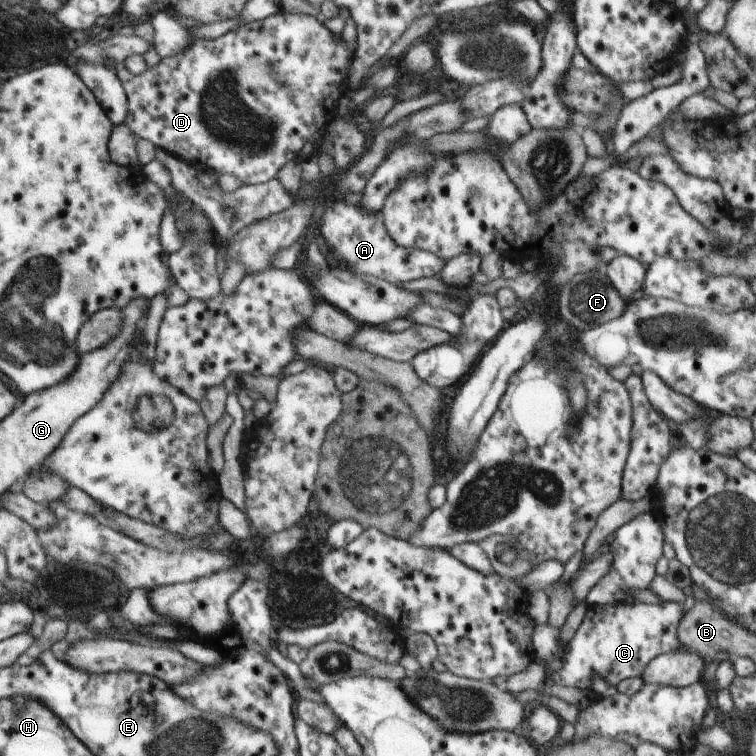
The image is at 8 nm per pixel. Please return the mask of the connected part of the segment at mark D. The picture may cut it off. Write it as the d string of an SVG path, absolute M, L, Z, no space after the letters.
M276 10L271 16L263 20L245 23L232 31L221 35L216 39L196 40L181 54L171 58L162 59L154 67L149 67L142 75L133 74L125 64L119 65L116 72L127 91L129 114L125 119L131 130L141 139L147 139L156 144L159 150L184 159L191 164L205 164L218 173L227 172L235 175L243 185L256 185L275 179L277 172L283 164L302 162L317 157L321 153L321 140L330 136L331 122L334 121L335 107L338 98L345 89L348 71L351 68L351 60L355 50L348 45L340 35L329 32L321 23L320 16L308 15L307 13L281 13Z

